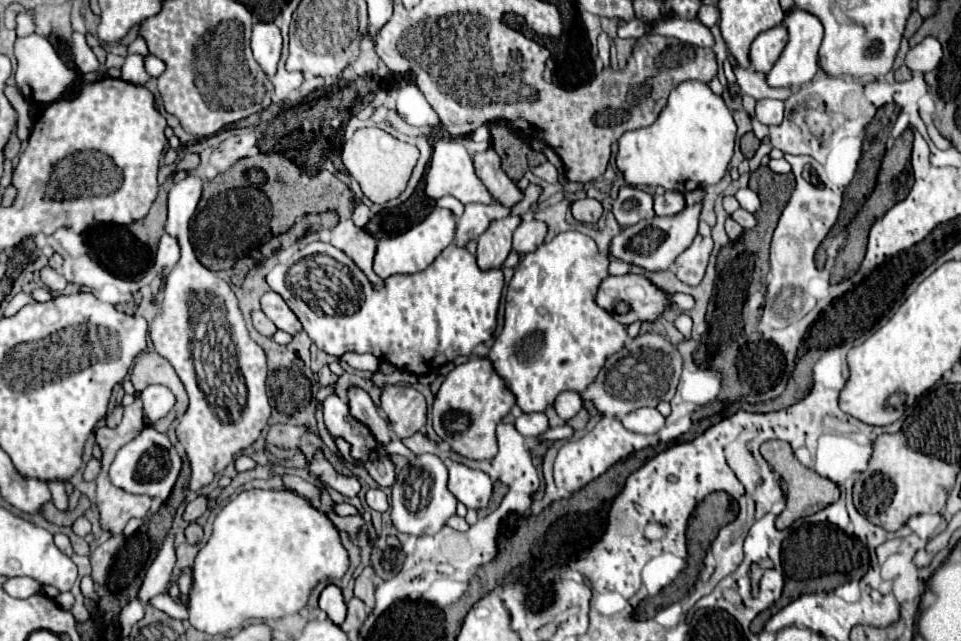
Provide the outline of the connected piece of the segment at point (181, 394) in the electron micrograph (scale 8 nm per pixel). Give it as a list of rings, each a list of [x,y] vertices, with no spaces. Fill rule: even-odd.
[[[147,352],[141,358],[137,358],[131,370],[131,382],[137,392],[145,390],[149,384],[167,386],[177,398],[177,406],[173,408],[173,414],[175,416],[183,414],[185,404],[187,404],[187,392],[179,376],[175,376],[175,370],[171,368],[171,364],[167,364],[167,360],[163,360],[163,356],[159,356],[157,352]]]

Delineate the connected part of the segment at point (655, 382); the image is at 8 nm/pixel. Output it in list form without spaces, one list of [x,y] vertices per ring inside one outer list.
[[[647,332],[627,340],[627,344],[615,352],[615,356],[609,356],[603,372],[603,382],[589,384],[581,392],[581,398],[591,402],[601,414],[623,418],[641,406],[657,406],[661,400],[673,398],[681,376],[681,354],[667,336],[659,332]]]

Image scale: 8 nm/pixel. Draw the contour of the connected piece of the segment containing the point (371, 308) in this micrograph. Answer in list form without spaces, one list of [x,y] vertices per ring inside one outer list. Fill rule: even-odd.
[[[323,242],[309,244],[305,250],[299,250],[289,262],[277,264],[267,274],[267,284],[275,292],[279,292],[287,306],[297,314],[303,324],[303,330],[309,334],[313,344],[337,358],[345,352],[373,354],[381,360],[391,362],[399,370],[407,370],[421,376],[437,370],[441,364],[451,362],[459,354],[471,356],[475,346],[487,342],[493,330],[497,328],[497,310],[503,292],[503,270],[481,270],[477,266],[475,254],[471,254],[467,248],[451,244],[427,270],[411,276],[395,274],[385,278],[383,282],[383,288],[375,290],[367,276],[345,252]],[[319,292],[331,294],[333,304],[329,306],[333,308],[333,314],[321,308]]]

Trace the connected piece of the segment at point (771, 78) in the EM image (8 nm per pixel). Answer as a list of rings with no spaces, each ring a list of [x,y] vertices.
[[[795,8],[791,14],[785,16],[785,28],[789,30],[789,42],[787,42],[781,58],[775,62],[775,66],[767,74],[767,86],[771,86],[771,88],[799,88],[803,84],[809,84],[819,68],[817,50],[823,40],[821,22],[813,14],[809,14],[801,8]]]

